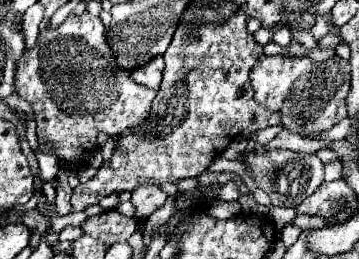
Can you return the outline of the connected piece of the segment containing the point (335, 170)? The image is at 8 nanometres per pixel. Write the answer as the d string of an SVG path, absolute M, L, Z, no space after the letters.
M339 159L325 165L325 181L331 182L337 180L341 176L342 164Z

